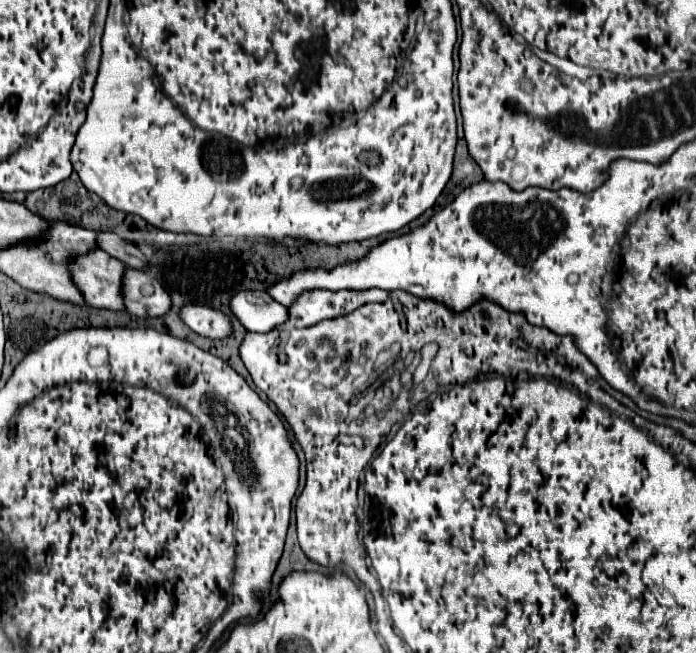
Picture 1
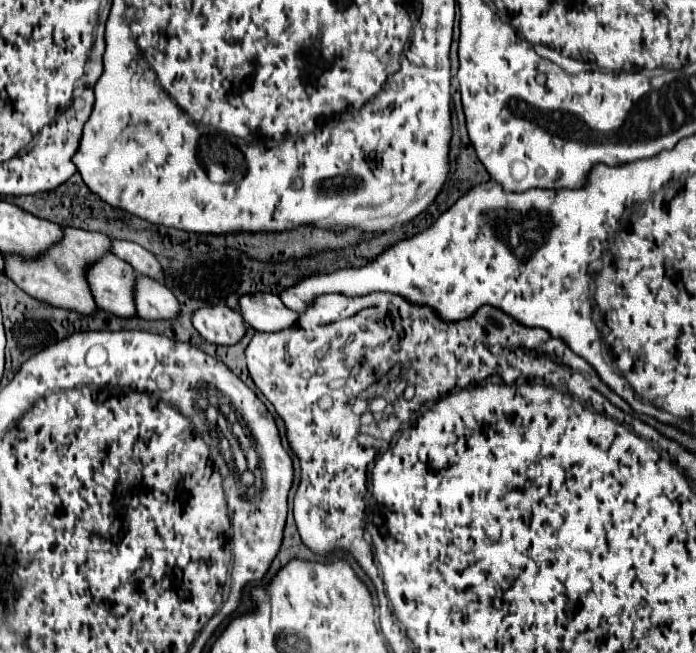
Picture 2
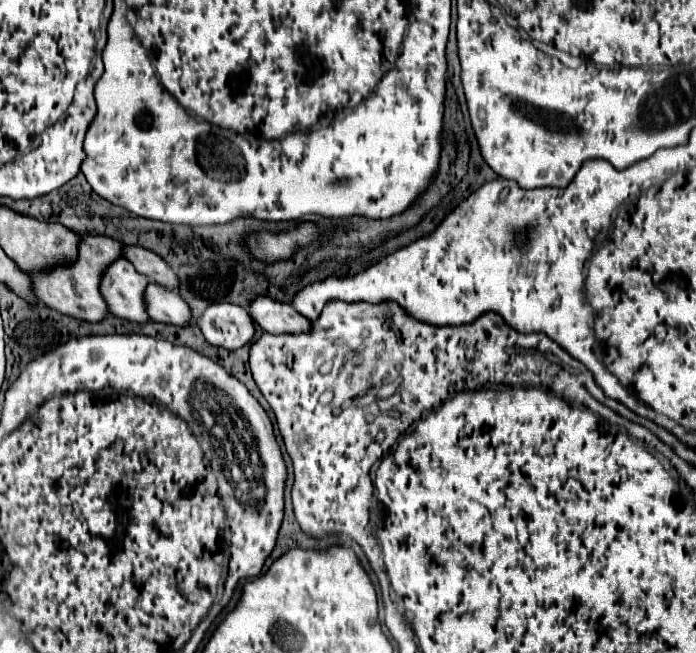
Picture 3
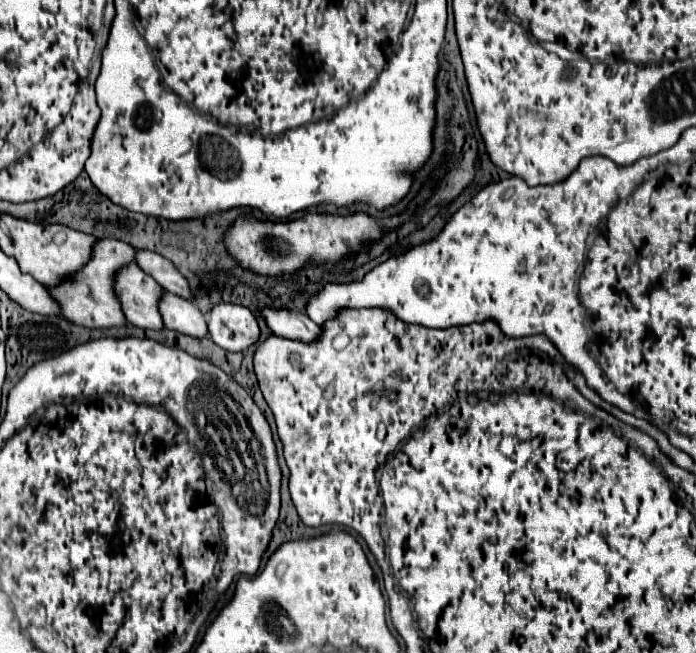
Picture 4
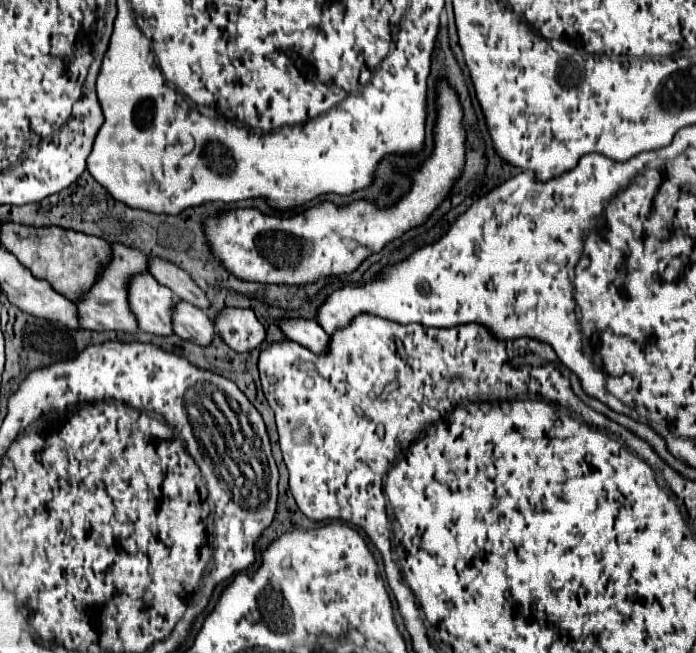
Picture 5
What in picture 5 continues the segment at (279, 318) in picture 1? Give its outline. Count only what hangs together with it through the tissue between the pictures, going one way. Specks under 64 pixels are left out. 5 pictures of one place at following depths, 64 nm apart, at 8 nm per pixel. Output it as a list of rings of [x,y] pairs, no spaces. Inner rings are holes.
[[[280,318],[278,320],[278,328],[282,330],[282,334],[288,340],[294,340],[294,342],[298,342],[298,344],[314,350],[314,352],[326,350],[328,334],[314,320],[306,320],[306,318]]]

